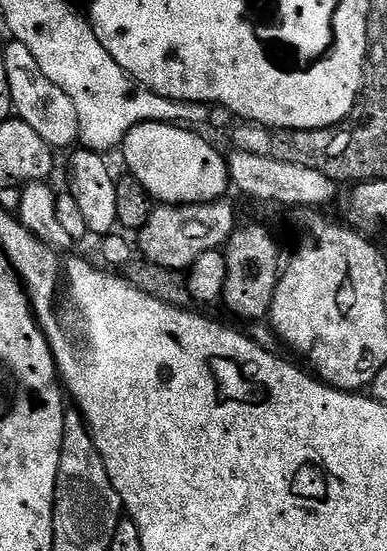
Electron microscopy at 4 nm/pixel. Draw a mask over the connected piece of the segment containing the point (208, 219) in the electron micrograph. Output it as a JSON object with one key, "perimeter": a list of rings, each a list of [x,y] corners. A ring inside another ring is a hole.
{"perimeter":[[[229,201],[196,203],[190,207],[157,205],[151,217],[147,217],[147,225],[141,227],[135,243],[140,254],[141,251],[145,254],[142,255],[144,262],[185,273],[203,253],[221,251],[238,226],[237,211]]]}

